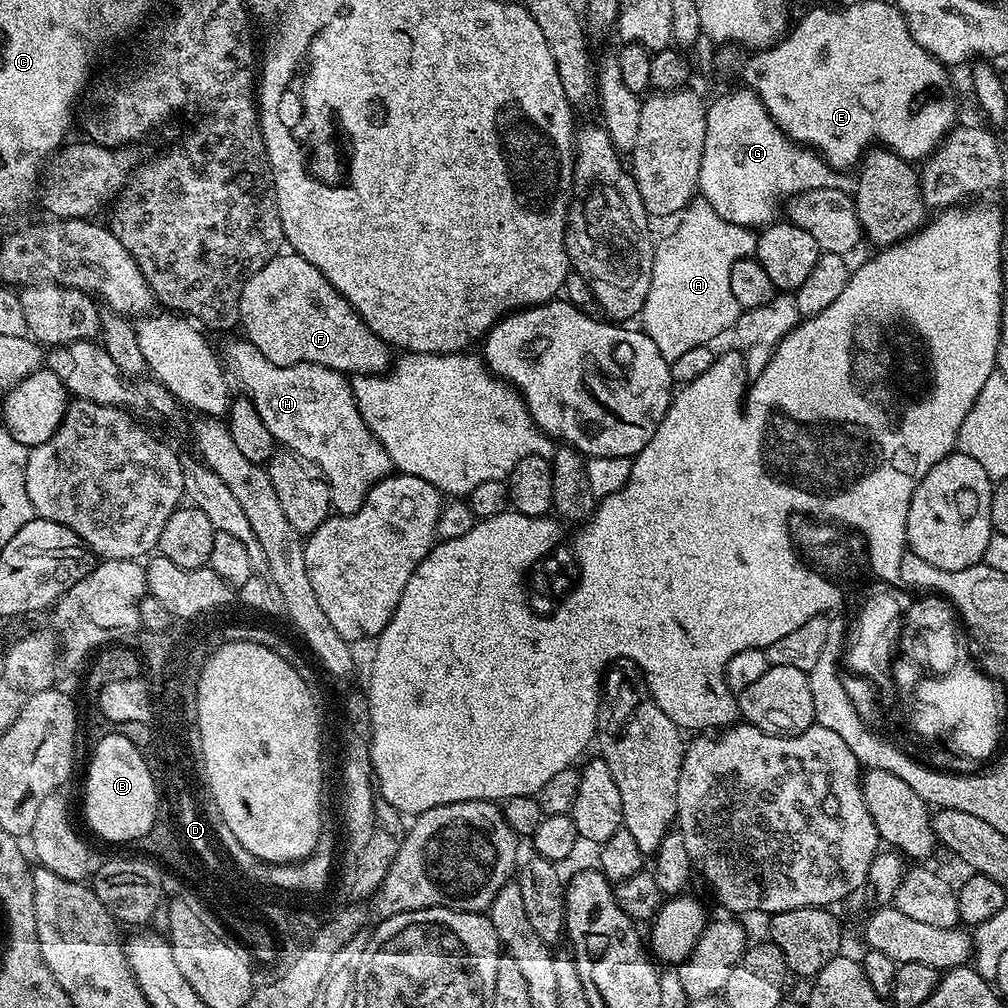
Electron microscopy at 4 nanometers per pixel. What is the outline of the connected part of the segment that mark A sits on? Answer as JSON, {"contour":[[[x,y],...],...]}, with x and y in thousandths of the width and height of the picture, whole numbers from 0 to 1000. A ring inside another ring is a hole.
{"contour":[[[697,196],[688,197],[674,218],[675,223],[659,239],[651,242],[645,292],[641,292],[637,311],[638,329],[665,359],[688,343],[705,342],[709,333],[716,332],[721,325],[723,328],[729,322],[736,307],[732,296],[728,296],[724,288],[724,268],[730,258],[741,257],[749,251],[751,235],[747,227],[732,224],[713,214],[708,204],[701,202]]]}

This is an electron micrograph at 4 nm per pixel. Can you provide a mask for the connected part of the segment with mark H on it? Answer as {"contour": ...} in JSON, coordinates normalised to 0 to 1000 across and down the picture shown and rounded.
{"contour":[[[237,335],[227,343],[226,349],[234,356],[234,369],[238,372],[238,381],[246,396],[252,399],[252,407],[256,407],[256,415],[268,427],[275,441],[281,442],[299,456],[305,458],[329,487],[329,504],[336,511],[349,512],[361,500],[365,487],[376,476],[390,467],[387,450],[371,435],[371,431],[363,423],[359,411],[353,402],[346,374],[330,365],[320,365],[314,361],[293,361],[292,363],[276,363],[268,359],[244,335]]]}

